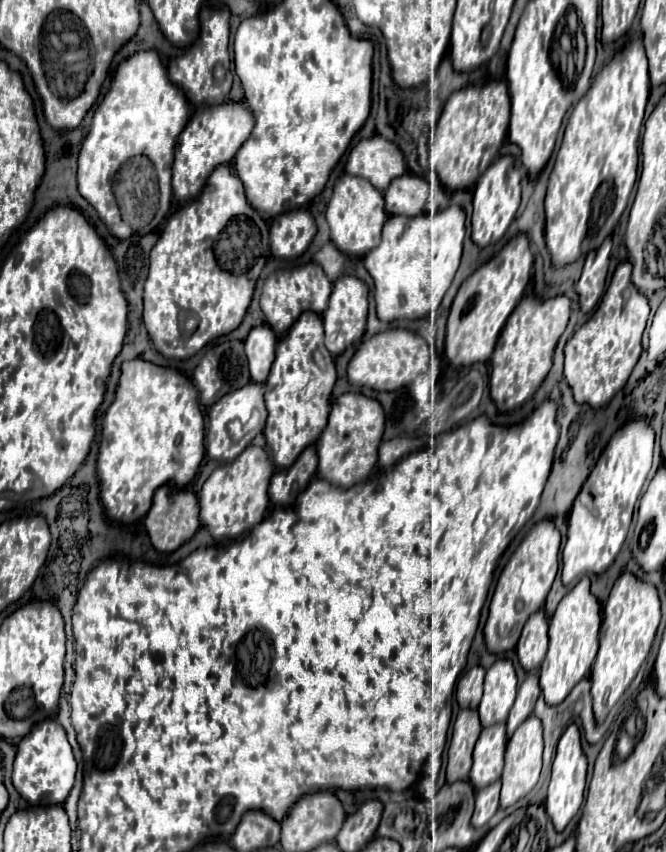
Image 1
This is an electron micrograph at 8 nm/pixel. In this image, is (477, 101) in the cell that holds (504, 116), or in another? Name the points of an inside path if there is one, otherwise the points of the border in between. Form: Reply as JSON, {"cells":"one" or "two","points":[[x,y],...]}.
{"cells":"one","points":[[495,110]]}

